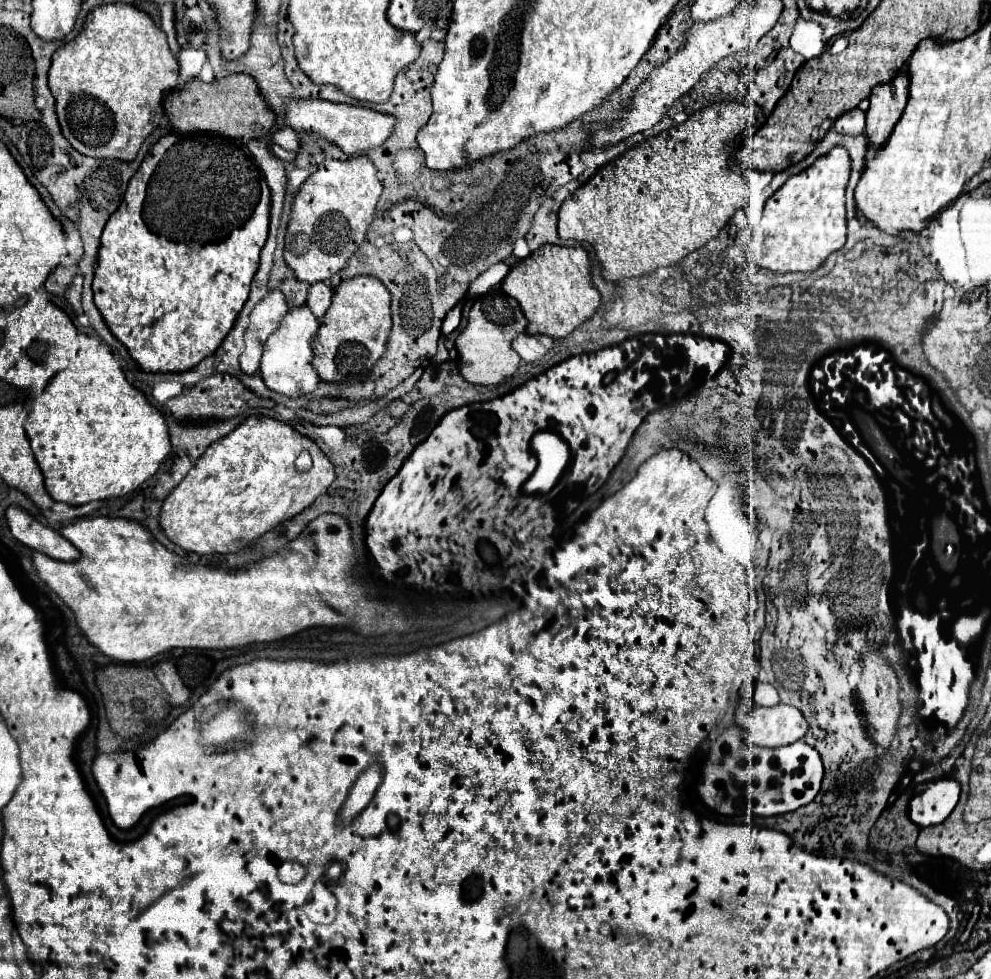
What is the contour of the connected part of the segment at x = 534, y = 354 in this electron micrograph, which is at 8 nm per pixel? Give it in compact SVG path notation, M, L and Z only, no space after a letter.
M521 333L513 339L511 347L515 349L515 353L527 361L527 363L533 363L537 359L541 359L551 347L553 347L553 337L545 337L545 335L527 335L527 333Z

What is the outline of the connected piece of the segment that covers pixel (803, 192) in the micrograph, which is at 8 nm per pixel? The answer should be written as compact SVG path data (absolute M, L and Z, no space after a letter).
M835 145L827 155L817 157L817 161L811 167L803 169L797 175L791 175L783 183L783 187L779 187L765 203L763 219L747 247L747 259L775 273L817 269L827 259L829 253L845 245L845 189L849 175L851 175L851 157L843 145Z

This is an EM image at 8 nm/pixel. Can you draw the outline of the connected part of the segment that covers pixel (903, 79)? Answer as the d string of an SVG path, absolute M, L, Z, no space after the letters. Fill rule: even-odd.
M903 67L893 81L875 85L871 91L871 107L867 111L867 127L865 133L871 141L871 151L887 141L891 129L899 121L909 93L909 75L907 67Z

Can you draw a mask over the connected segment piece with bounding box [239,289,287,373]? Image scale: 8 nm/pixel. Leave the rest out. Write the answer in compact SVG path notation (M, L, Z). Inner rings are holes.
M271 289L251 311L251 323L243 335L245 349L239 357L241 369L245 373L259 371L259 359L263 355L265 341L279 327L283 313L287 313L287 301L279 289Z

